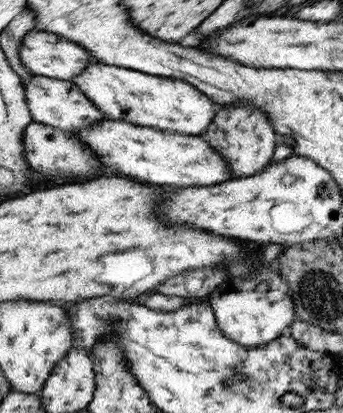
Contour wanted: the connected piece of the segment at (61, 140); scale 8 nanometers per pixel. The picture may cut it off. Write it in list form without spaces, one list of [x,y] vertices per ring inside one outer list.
[[[34,121],[28,128],[25,136],[27,147],[27,157],[33,165],[33,169],[42,172],[45,175],[55,175],[59,178],[71,180],[80,180],[80,178],[92,178],[97,175],[103,175],[103,164],[99,162],[99,156],[95,156],[93,148],[83,144],[78,137],[73,136],[72,132],[55,128],[50,124]]]

